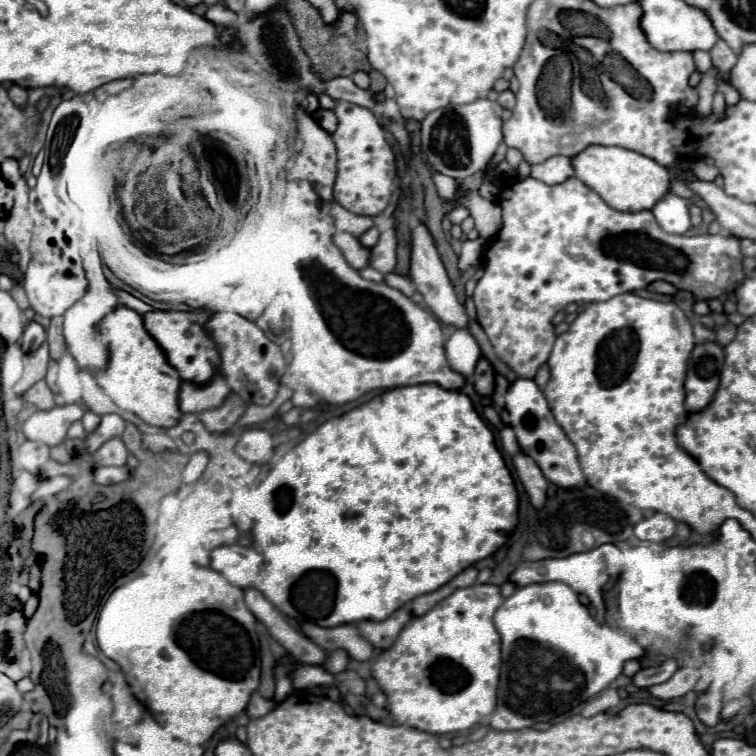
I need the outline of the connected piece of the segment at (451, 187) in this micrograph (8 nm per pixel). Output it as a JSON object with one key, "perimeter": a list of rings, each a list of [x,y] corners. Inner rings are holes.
{"perimeter":[[[434,175],[434,183],[436,183],[436,189],[442,199],[454,199],[454,193],[456,193],[454,179],[446,179],[446,175]]]}

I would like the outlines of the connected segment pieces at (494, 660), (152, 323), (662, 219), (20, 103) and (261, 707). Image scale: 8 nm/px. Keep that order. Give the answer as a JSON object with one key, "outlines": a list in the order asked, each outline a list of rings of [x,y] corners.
{"outlines":[[[[496,585],[458,589],[426,615],[414,617],[396,643],[374,659],[372,675],[386,693],[396,723],[444,735],[466,731],[494,711],[500,677],[500,635],[492,617],[502,601]]],[[[150,311],[144,315],[144,325],[148,333],[158,341],[158,345],[164,349],[168,363],[178,369],[180,377],[184,381],[192,383],[206,383],[212,379],[212,375],[220,367],[220,355],[214,347],[214,341],[204,331],[204,323],[210,313],[204,311]]],[[[668,193],[662,201],[658,201],[652,207],[652,213],[656,217],[656,223],[662,227],[666,233],[682,235],[690,229],[690,201]]],[[[12,85],[12,87],[8,89],[8,95],[10,95],[10,99],[12,99],[12,103],[14,103],[16,107],[20,107],[20,109],[26,107],[28,93],[26,93],[24,87],[20,87],[20,85]]],[[[254,693],[254,695],[252,695],[252,699],[250,699],[250,703],[248,703],[246,715],[248,715],[248,719],[250,719],[250,721],[260,719],[260,717],[264,717],[266,713],[270,713],[270,711],[274,709],[274,705],[276,705],[276,703],[268,703],[266,699],[262,699],[262,697],[260,697],[260,693]]]]}

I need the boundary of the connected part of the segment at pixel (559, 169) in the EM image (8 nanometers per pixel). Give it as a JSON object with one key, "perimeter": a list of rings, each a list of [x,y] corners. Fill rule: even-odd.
{"perimeter":[[[558,155],[554,159],[548,159],[546,163],[532,165],[532,173],[530,175],[534,179],[546,183],[546,185],[558,185],[558,183],[564,183],[566,179],[574,177],[574,167],[572,167],[570,159]]]}

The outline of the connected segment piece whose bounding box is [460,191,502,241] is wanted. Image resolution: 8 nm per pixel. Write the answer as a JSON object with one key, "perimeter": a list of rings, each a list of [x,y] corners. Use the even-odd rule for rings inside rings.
{"perimeter":[[[472,191],[462,197],[460,203],[470,209],[470,215],[474,215],[476,229],[484,241],[490,241],[502,229],[502,207],[496,201],[482,199],[478,191]]]}

